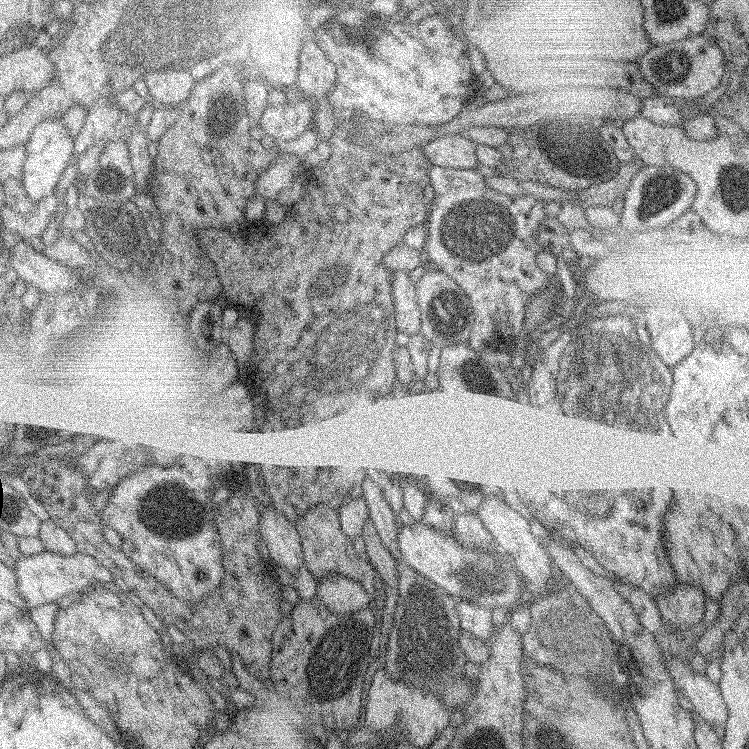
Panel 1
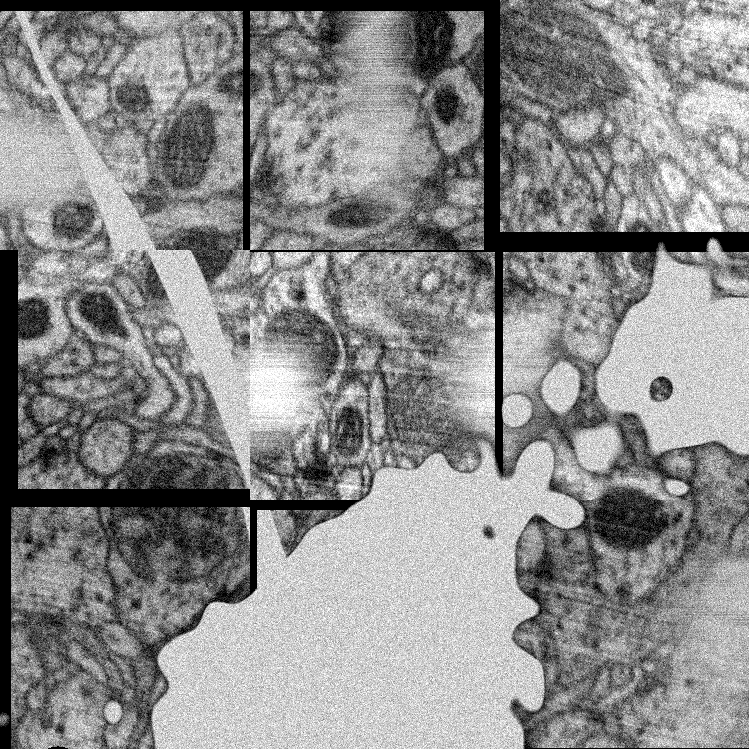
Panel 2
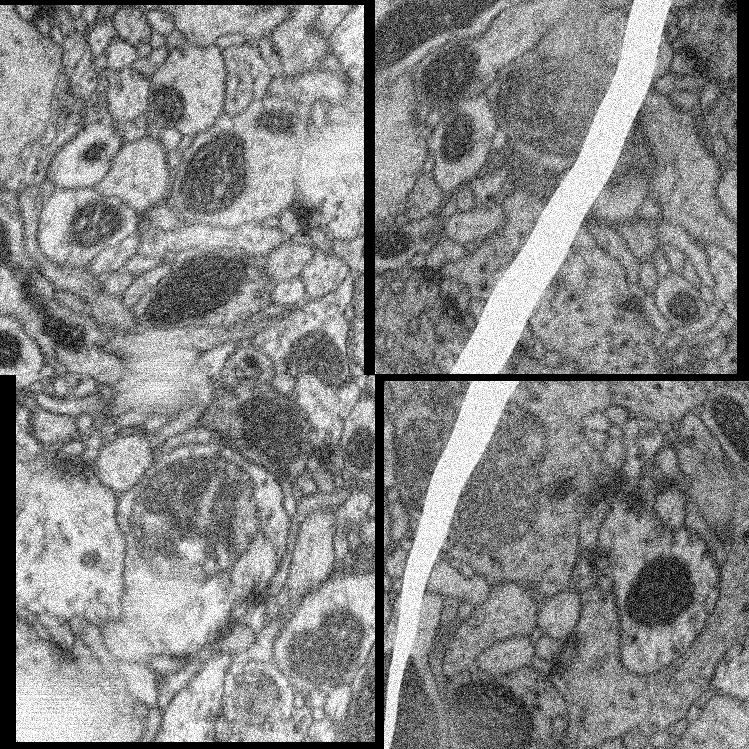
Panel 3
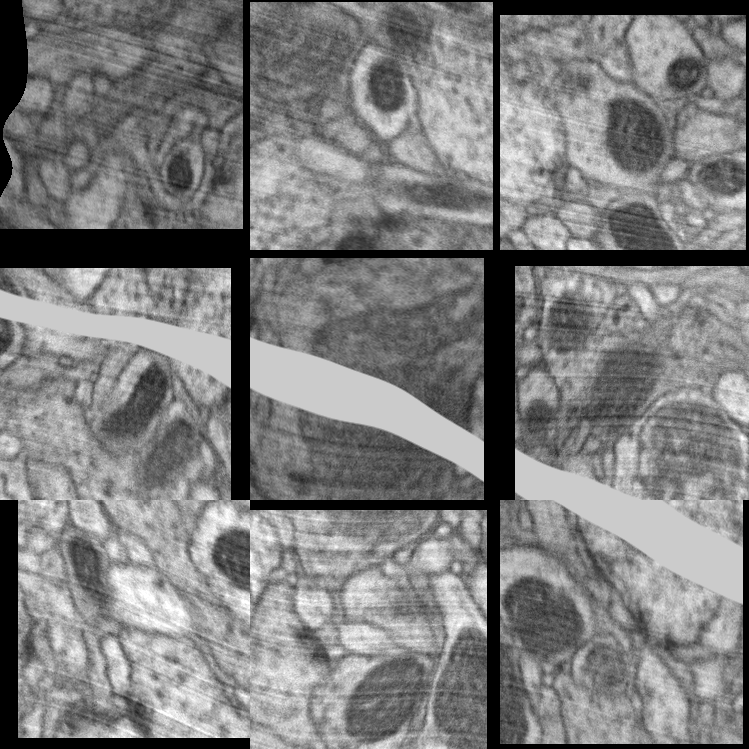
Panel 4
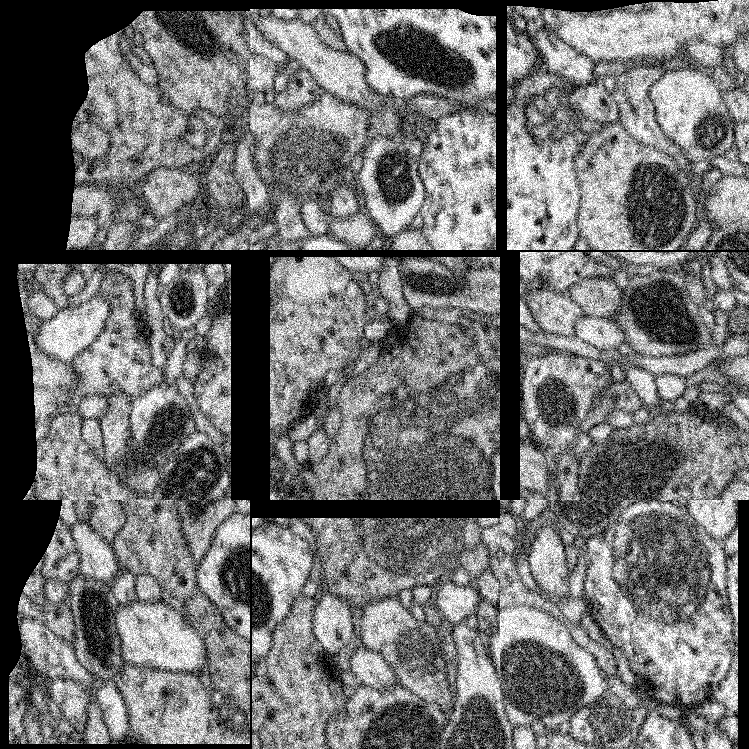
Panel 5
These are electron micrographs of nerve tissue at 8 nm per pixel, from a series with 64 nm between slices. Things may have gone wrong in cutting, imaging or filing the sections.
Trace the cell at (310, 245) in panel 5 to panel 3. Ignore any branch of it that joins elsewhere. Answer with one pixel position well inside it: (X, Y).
(478, 222)

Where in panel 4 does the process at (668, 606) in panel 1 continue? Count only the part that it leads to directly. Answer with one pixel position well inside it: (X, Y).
(723, 636)

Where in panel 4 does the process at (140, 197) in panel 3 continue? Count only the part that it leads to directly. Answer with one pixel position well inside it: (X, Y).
(706, 134)

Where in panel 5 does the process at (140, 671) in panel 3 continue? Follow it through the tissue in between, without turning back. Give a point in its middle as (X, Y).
(718, 746)

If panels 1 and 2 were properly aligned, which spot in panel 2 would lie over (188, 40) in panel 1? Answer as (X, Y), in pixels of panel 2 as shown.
(554, 82)

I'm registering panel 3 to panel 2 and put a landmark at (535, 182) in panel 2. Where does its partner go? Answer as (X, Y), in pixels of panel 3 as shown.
(510, 243)

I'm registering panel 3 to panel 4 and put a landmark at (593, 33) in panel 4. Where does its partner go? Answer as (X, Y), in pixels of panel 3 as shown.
(258, 71)

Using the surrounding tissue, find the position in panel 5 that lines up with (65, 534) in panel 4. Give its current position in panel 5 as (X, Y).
(75, 585)

